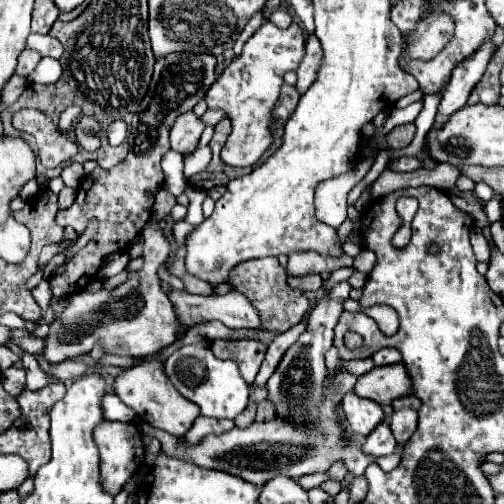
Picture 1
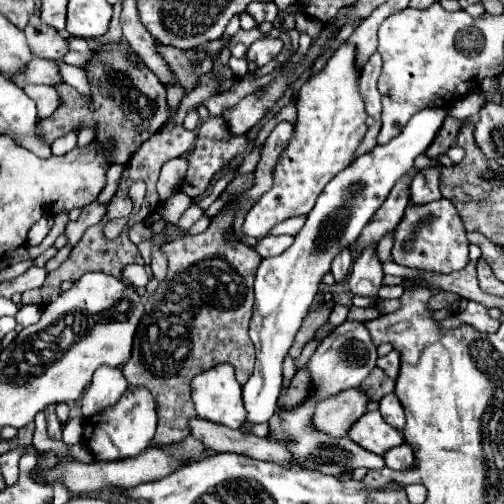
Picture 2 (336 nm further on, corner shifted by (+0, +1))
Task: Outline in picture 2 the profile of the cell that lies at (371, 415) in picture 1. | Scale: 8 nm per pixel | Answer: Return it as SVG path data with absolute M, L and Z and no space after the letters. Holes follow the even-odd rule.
M366 412L360 416L348 430L348 438L360 444L362 448L374 452L374 454L384 454L386 450L400 446L404 442L404 436L400 430L388 426L380 412Z

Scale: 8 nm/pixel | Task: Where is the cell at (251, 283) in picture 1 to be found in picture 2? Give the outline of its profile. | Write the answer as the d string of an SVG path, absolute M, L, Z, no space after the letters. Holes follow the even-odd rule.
M280 122L262 146L260 160L252 172L254 184L238 192L226 208L212 218L206 232L196 236L182 236L166 242L160 250L168 258L168 274L152 296L144 298L146 314L136 330L132 358L124 364L122 374L130 388L148 388L158 414L158 430L152 440L154 446L172 444L188 436L188 418L196 416L190 398L190 380L196 372L214 366L216 362L230 362L236 368L236 380L244 384L254 372L254 346L248 336L248 322L254 306L254 274L260 264L260 254L232 238L234 218L252 208L252 204L272 186L272 170L284 142L292 136L292 124Z

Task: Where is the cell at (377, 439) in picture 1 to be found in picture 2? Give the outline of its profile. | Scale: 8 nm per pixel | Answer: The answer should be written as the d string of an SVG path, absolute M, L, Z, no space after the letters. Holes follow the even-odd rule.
M404 442L404 444L388 450L388 452L384 454L384 462L386 462L386 466L392 468L392 470L408 470L408 468L412 468L412 464L414 464L414 452L412 452L412 448Z

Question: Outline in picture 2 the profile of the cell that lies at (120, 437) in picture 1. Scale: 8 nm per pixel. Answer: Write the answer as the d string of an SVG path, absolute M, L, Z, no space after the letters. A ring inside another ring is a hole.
M144 388L126 390L126 392L128 394L124 394L120 402L102 410L100 414L92 418L86 418L84 422L84 432L90 432L86 440L88 440L88 448L94 454L94 458L100 458L100 460L132 458L144 452L154 438L158 418L156 418L156 406L152 402L152 396Z

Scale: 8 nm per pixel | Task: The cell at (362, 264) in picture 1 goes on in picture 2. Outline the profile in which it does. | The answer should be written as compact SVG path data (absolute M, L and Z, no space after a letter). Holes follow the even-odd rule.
M392 232L386 234L386 236L378 242L378 246L376 246L376 256L378 256L380 262L390 260L390 248L392 248Z

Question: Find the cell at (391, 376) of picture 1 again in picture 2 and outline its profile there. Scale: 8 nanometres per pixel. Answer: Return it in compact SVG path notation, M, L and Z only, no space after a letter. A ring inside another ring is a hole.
M352 388L332 398L326 398L316 406L314 426L332 436L346 436L348 426L366 412L370 398L366 392Z

